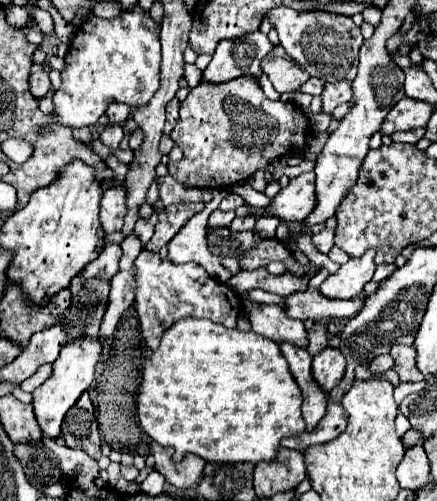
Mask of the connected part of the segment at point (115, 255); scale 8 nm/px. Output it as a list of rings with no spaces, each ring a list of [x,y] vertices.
[[[108,242],[108,244],[102,248],[100,256],[98,256],[94,262],[90,262],[78,276],[72,278],[70,290],[72,290],[74,294],[78,294],[78,292],[84,288],[84,282],[88,282],[88,280],[92,280],[92,278],[110,282],[112,276],[118,272],[118,260],[120,260],[120,256],[122,256],[120,244]]]

